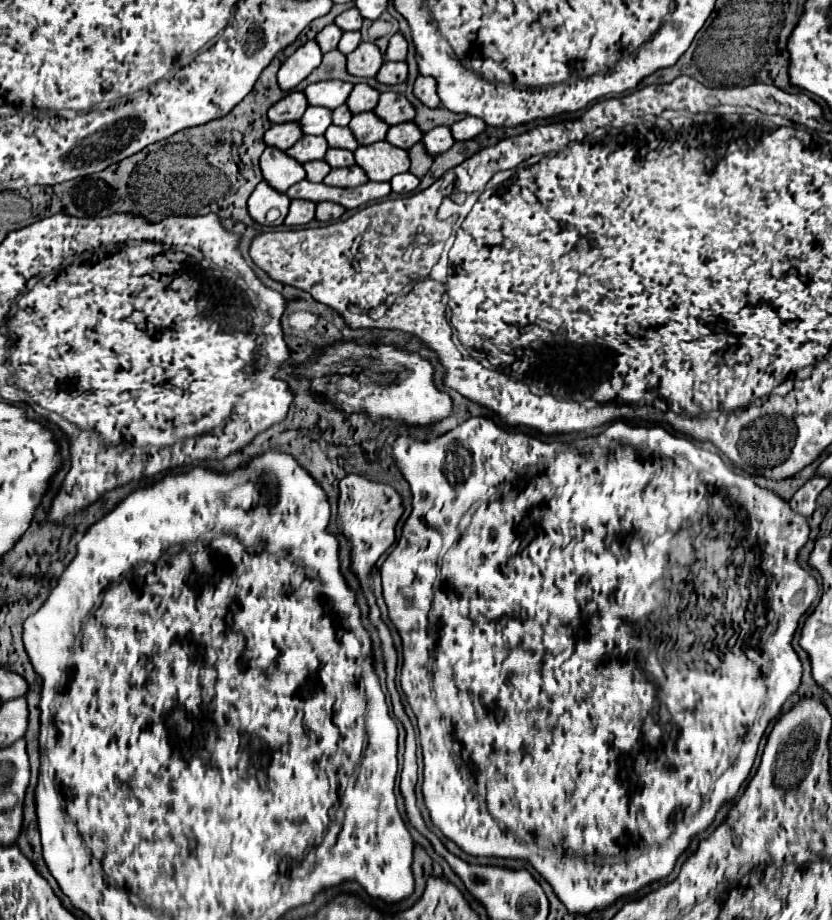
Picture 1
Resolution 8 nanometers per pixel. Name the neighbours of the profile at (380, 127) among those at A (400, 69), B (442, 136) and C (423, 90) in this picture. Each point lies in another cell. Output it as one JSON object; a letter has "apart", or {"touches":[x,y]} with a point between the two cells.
{"A":"apart","B":"apart","C":"apart"}

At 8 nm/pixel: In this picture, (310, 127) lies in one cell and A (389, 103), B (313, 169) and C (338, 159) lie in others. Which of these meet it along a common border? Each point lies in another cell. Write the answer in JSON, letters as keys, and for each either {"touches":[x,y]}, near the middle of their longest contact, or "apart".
{"A":"apart","B":"apart","C":"apart"}

